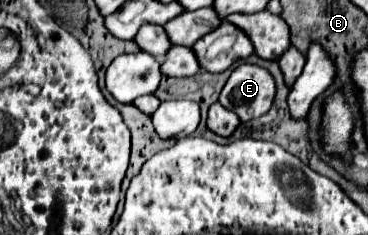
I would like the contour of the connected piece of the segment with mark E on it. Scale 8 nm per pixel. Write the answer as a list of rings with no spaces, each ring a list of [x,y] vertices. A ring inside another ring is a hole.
[[[241,63],[227,79],[219,103],[239,115],[243,123],[265,115],[275,97],[275,81],[267,69]]]

